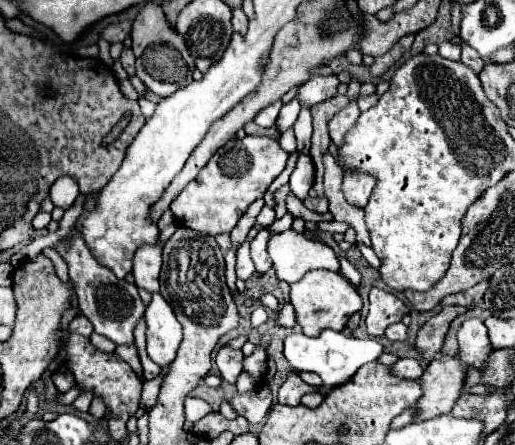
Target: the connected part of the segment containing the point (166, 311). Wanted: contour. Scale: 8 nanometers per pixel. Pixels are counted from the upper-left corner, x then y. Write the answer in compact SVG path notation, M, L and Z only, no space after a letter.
M160 293L152 295L150 305L146 307L146 339L148 339L148 357L160 367L168 365L176 357L176 347L182 339L182 327L174 317L172 307Z

